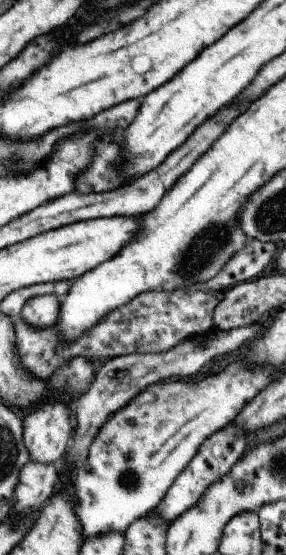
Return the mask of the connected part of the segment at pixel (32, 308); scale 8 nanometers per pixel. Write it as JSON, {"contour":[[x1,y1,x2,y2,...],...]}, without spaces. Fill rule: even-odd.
{"contour":[[53,294,39,295,27,299,18,317,31,328,47,328,57,322,59,298]]}

